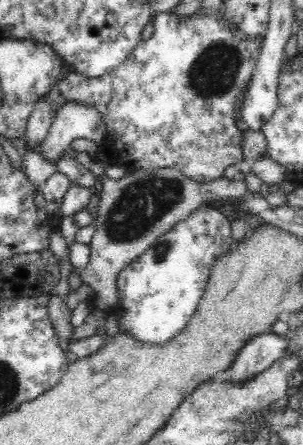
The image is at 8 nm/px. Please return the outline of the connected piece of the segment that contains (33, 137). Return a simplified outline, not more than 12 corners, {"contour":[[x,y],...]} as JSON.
{"contour":[[46,93],[36,101],[24,141],[32,151],[48,135],[55,112]]}

